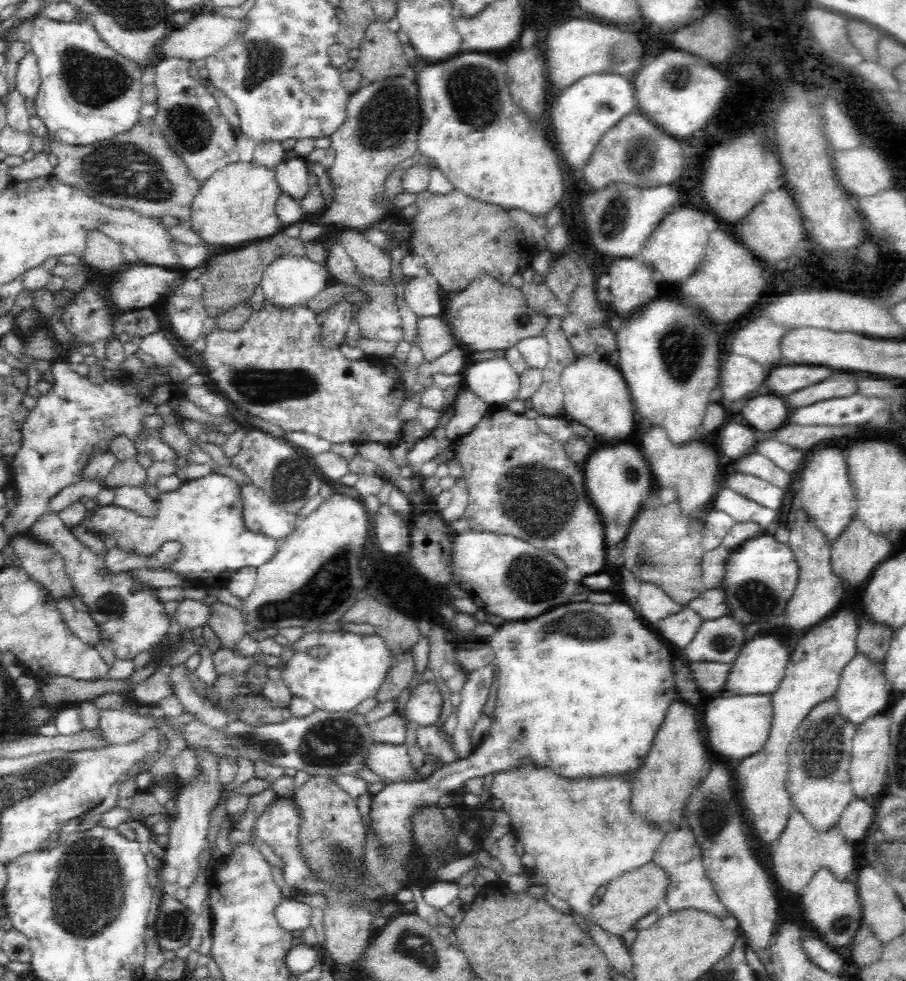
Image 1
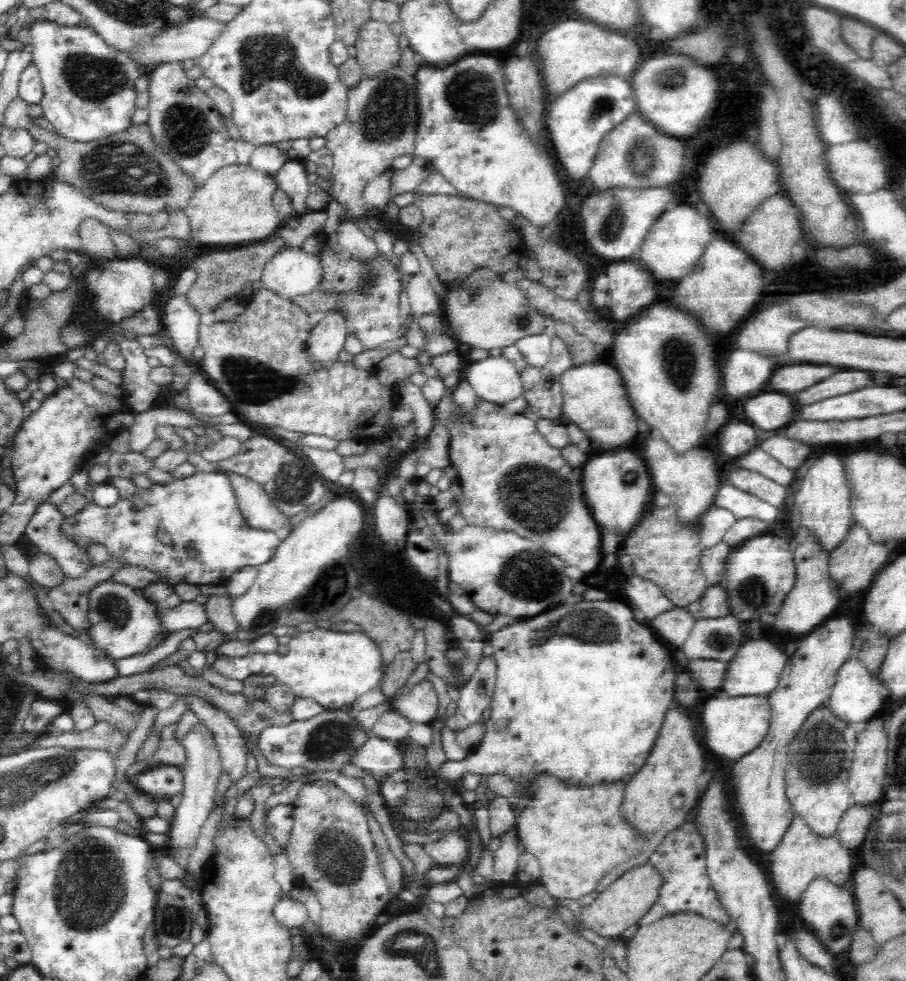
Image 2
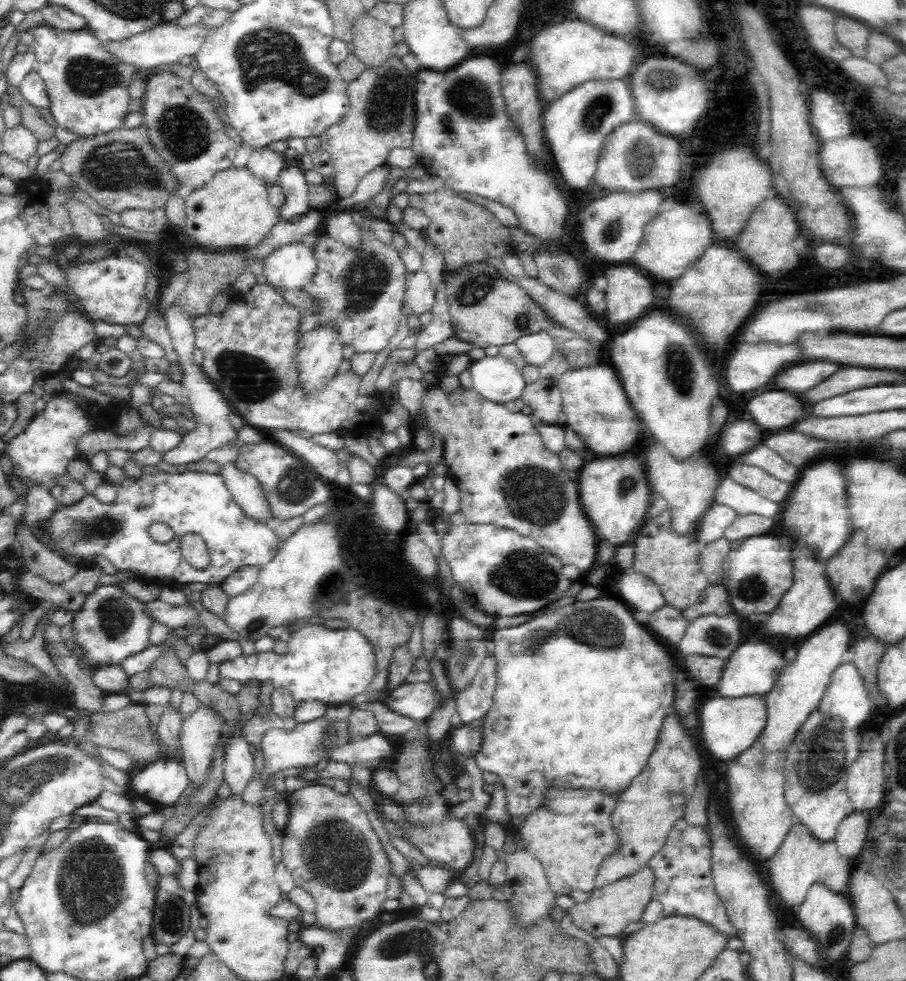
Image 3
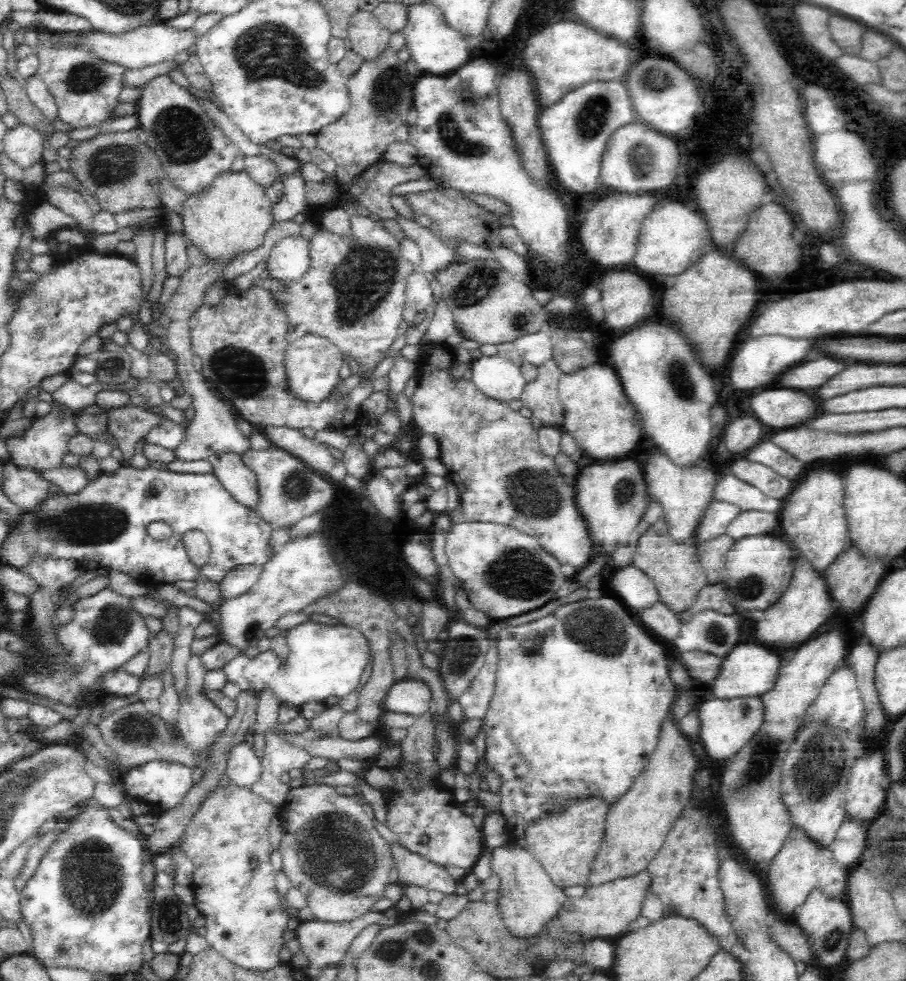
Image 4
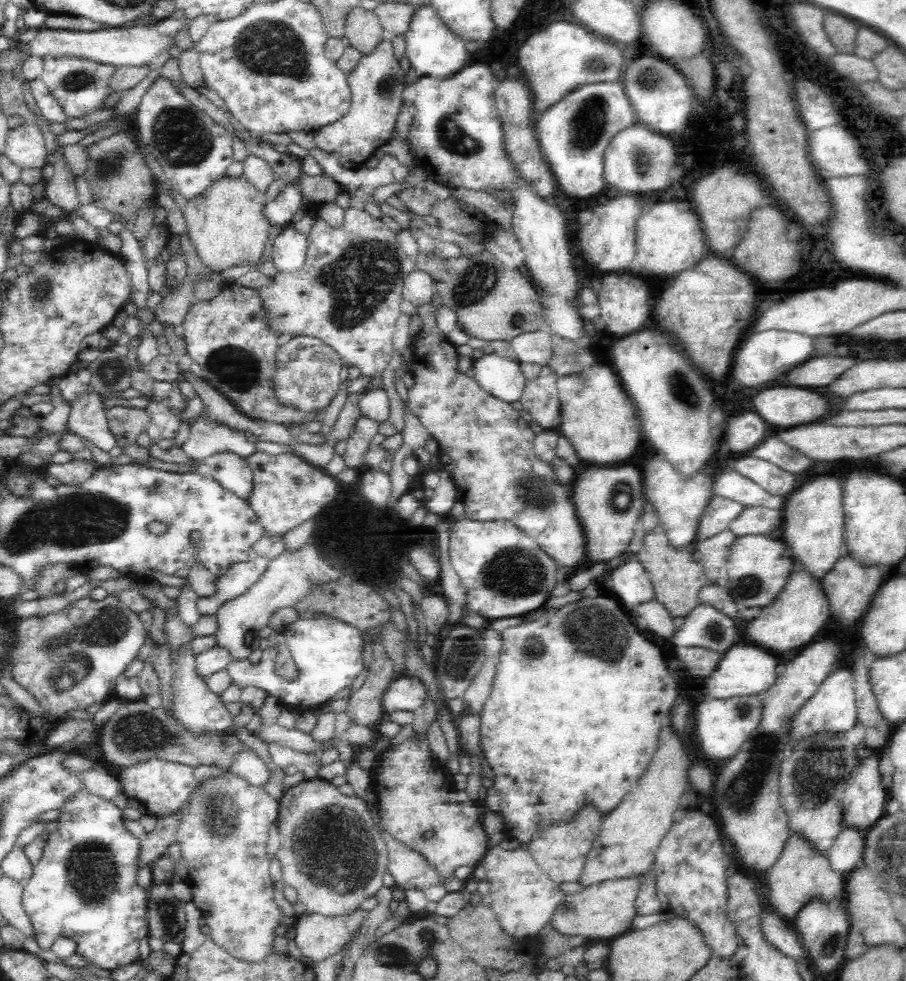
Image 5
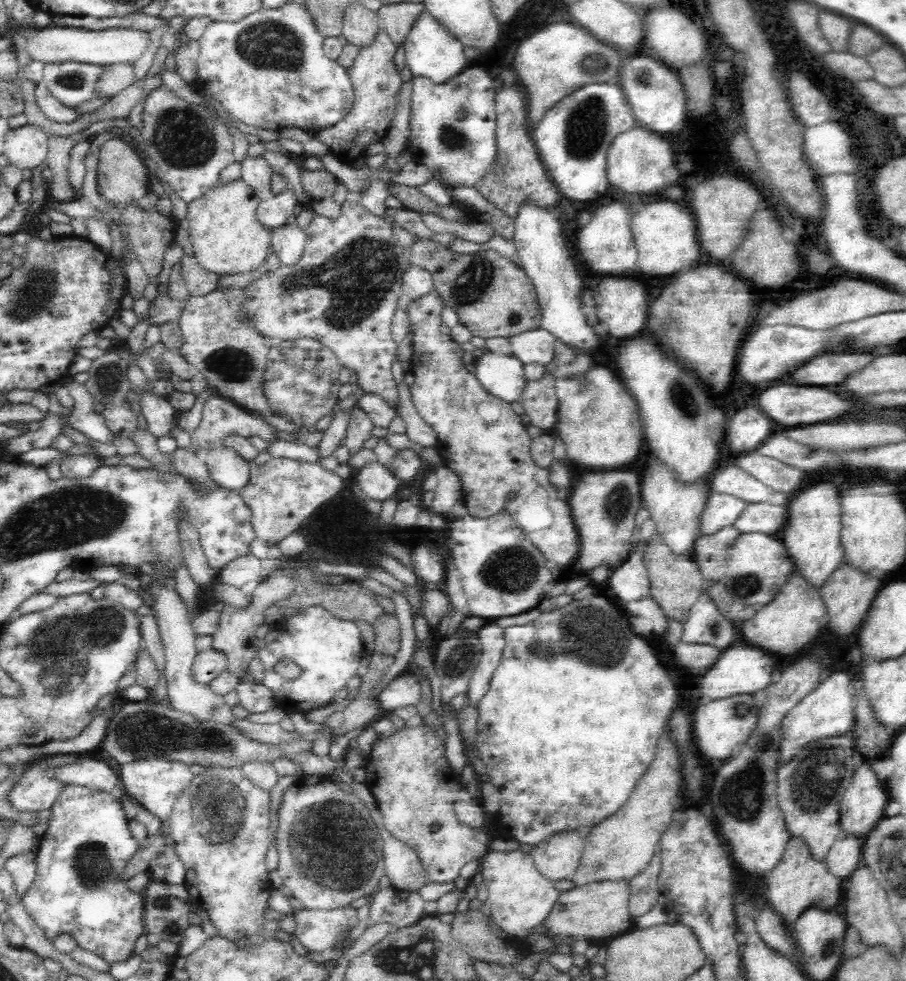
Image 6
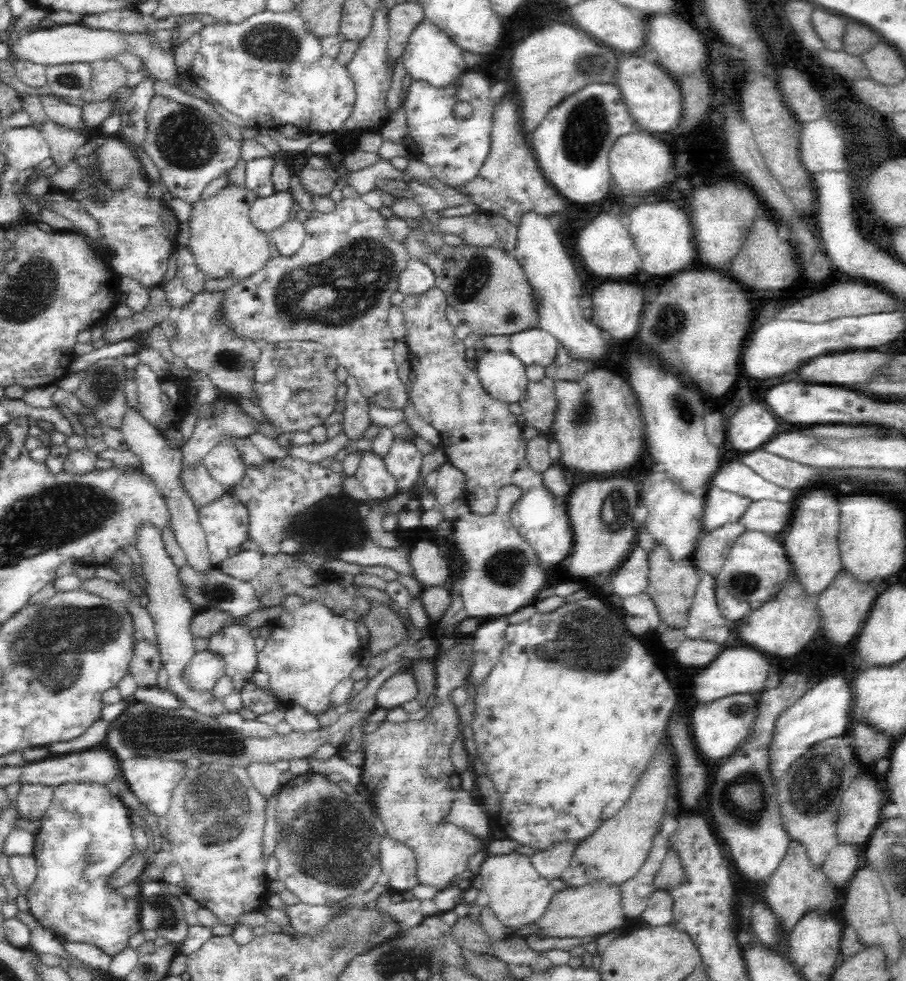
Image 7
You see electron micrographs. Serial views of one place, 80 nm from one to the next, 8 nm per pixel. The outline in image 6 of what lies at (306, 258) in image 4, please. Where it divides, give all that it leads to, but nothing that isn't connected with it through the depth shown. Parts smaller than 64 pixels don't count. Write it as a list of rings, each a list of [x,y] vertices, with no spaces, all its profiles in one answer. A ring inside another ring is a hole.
[[[294,220],[287,222],[284,226],[271,230],[269,233],[271,248],[282,264],[294,264],[300,260],[302,250],[307,240],[304,228],[297,225]]]

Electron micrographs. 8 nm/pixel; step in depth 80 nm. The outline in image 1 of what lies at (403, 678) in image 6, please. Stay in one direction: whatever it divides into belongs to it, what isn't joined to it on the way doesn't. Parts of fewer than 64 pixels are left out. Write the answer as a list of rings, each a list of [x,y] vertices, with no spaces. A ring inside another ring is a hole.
[[[437,681],[420,682],[404,704],[404,716],[419,726],[436,724],[440,718],[443,699]]]

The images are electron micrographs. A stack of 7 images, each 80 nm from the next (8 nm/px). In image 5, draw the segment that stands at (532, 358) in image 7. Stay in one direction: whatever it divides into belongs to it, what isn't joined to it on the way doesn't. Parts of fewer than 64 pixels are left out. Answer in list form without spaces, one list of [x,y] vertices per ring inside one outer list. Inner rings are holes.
[[[544,328],[515,336],[510,340],[512,348],[516,352],[515,358],[518,358],[521,363],[547,366],[553,355],[551,341],[553,335]]]

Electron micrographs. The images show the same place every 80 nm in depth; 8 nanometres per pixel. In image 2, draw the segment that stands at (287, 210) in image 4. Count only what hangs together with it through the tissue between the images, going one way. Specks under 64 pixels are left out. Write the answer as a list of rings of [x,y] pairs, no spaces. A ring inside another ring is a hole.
[[[297,158],[289,159],[273,176],[276,186],[288,195],[292,217],[299,217],[309,209],[306,205],[310,188],[307,175],[303,160]]]

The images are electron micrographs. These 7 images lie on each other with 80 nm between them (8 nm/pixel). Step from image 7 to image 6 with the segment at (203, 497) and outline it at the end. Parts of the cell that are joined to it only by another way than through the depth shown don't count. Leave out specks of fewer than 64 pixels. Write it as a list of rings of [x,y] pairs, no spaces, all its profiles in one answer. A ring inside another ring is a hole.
[[[180,447],[172,452],[170,457],[174,459],[174,472],[189,482],[198,496],[206,496],[218,488],[219,484],[212,480],[202,457],[194,456],[185,448]]]

